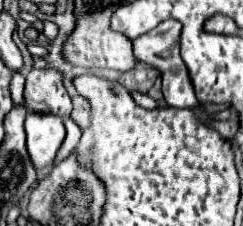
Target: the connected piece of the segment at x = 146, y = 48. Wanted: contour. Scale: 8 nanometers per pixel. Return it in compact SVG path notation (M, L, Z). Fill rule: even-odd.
M164 20L154 30L150 30L146 34L142 34L140 38L132 40L134 56L136 56L136 60L148 62L148 64L152 64L154 68L160 70L160 74L162 74L162 92L164 92L164 100L166 100L168 106L194 108L199 103L190 76L188 76L188 68L186 68L184 60L180 58L180 30L182 30L182 26L176 20Z

